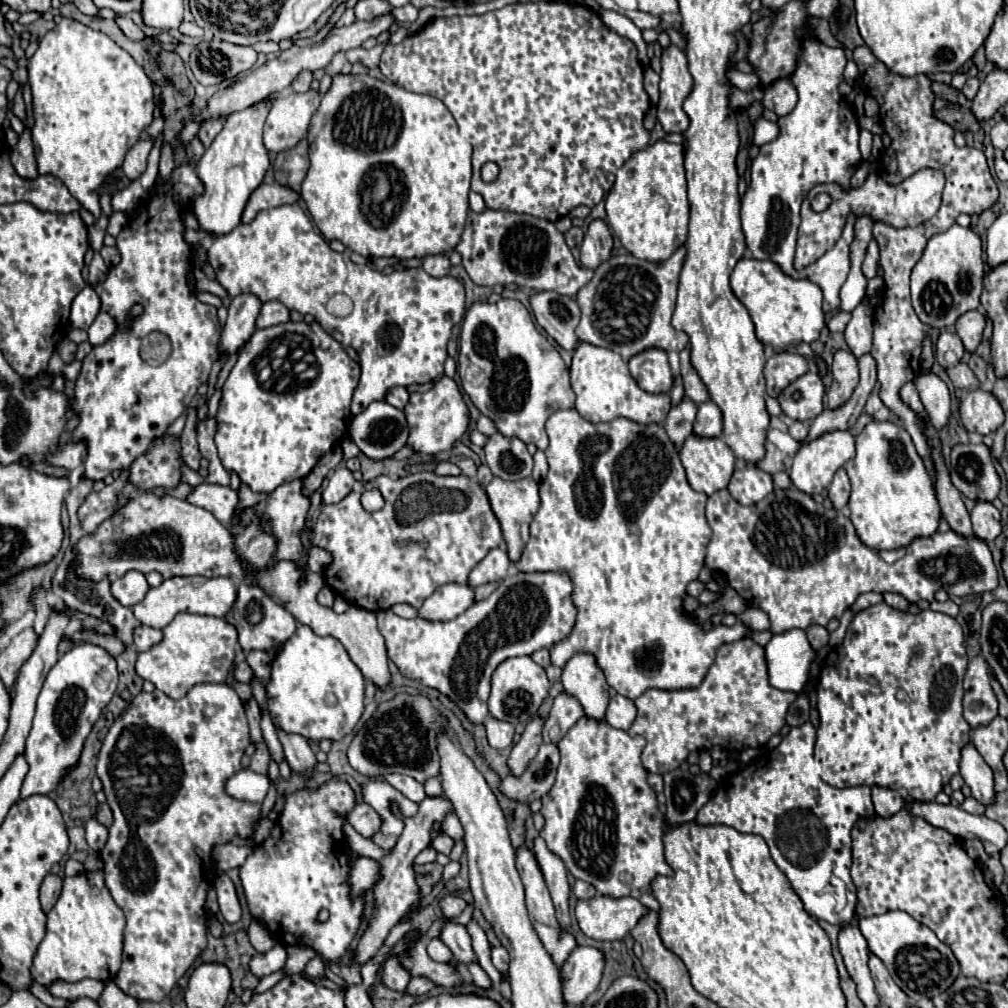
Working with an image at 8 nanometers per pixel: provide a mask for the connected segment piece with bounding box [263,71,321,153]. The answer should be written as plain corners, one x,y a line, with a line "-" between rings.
303,71
297,75
297,79
291,83
291,89
295,93
289,93
285,97
279,97
271,103
271,109
269,109
269,115
267,115
267,121
265,121
265,135
263,135
263,141
265,141
265,147
267,151
285,151
285,149
291,149
299,143
299,139
303,139
307,135
307,129
309,129
309,119
313,115
313,111
319,107
321,103
321,93
319,91
313,91
309,89
311,85
311,73
309,71

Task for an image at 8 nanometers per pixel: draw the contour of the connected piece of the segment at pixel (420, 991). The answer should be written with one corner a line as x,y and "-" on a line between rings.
413,977
407,985
407,993
411,993
411,995
425,995
431,989
435,989
435,985
427,977

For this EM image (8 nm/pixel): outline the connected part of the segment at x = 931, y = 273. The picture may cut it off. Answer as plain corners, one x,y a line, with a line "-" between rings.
955,223
947,231
933,235
911,273
911,299
917,317
933,329
947,329
953,327
959,315
977,309
983,289
983,267
981,239
971,229

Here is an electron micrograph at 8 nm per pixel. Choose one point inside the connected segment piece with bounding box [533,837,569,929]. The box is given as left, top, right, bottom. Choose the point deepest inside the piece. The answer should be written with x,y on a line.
554,872

